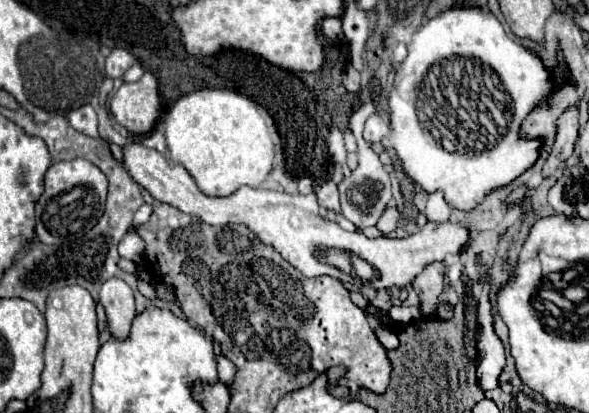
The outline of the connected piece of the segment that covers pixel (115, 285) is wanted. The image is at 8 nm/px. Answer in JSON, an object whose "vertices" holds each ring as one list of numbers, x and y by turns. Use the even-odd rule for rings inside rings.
{"vertices":[[107,279,99,291,99,299,107,311,111,335,125,339,135,317,135,299,131,287,123,279]]}

